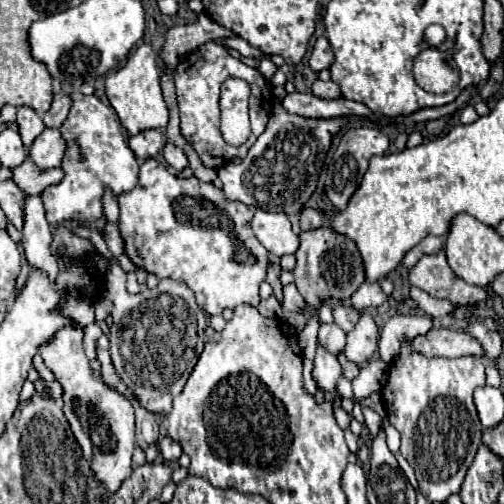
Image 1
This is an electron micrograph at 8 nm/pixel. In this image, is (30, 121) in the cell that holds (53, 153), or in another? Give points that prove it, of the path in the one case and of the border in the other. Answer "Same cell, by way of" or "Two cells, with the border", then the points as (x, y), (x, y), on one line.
Two cells, with the border (27, 151), (30, 149), (30, 146), (33, 145), (33, 141), (35, 141), (35, 139), (39, 137), (39, 135), (41, 135), (41, 133), (46, 128)

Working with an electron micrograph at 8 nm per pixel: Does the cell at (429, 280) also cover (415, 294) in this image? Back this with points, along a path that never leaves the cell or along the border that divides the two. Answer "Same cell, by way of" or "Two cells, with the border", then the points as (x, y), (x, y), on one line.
Two cells, with the border (410, 286), (422, 289), (431, 297), (440, 300), (444, 299), (447, 301), (451, 301), (451, 303), (454, 303), (455, 305), (459, 305)

